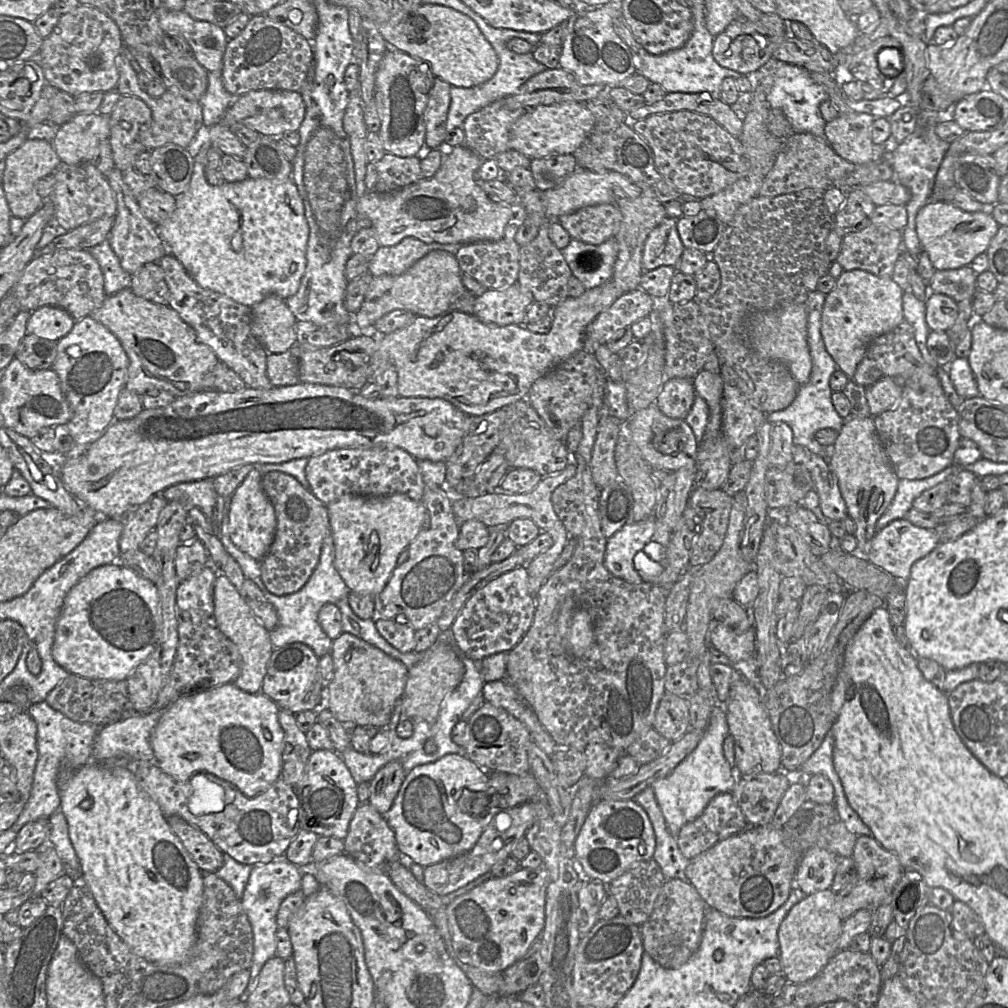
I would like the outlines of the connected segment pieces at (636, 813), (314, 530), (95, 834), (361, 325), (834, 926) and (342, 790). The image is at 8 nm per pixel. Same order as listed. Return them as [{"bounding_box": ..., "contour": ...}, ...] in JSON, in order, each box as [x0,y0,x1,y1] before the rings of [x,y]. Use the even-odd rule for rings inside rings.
[{"bounding_box":[573,800,655,885],"contour":[[[598,800],[589,811],[579,835],[576,838],[573,857],[581,866],[585,878],[598,880],[608,885],[636,864],[652,859],[655,836],[643,808],[635,800]]]},{"bounding_box":[260,472,331,596],"contour":[[[269,472],[262,478],[262,487],[274,505],[277,529],[267,554],[260,560],[261,579],[270,593],[285,596],[299,591],[319,562],[324,538],[331,532],[328,509],[289,474]]]},{"bounding_box":[60,761,203,965],"contour":[[[91,761],[73,773],[63,774],[60,780],[60,810],[67,820],[69,838],[80,861],[83,876],[105,919],[134,954],[156,965],[181,963],[196,941],[197,918],[203,901],[203,873],[171,830],[159,805],[140,788],[133,771],[122,766],[104,767],[100,763]]]},{"bounding_box":[354,251,466,332],"contour":[[[446,251],[427,254],[399,276],[376,276],[369,285],[362,306],[354,315],[354,326],[357,332],[371,332],[380,318],[394,310],[407,310],[428,318],[441,316],[450,311],[451,305],[466,291],[462,278],[455,255]]]},{"bounding_box":[777,890,843,984],"contour":[[[823,890],[795,904],[781,922],[777,938],[781,973],[789,983],[801,984],[815,977],[836,955],[843,920],[835,911],[835,892]]]},{"bounding_box":[295,749,359,840],"contour":[[[327,749],[312,751],[295,790],[300,800],[298,819],[301,829],[318,836],[333,836],[341,840],[346,838],[359,798],[357,784],[339,753]]]}]

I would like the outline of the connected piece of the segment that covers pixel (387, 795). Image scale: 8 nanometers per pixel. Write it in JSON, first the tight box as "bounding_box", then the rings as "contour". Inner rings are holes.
{"bounding_box":[369,760,407,815],"contour":[[[398,760],[381,767],[370,781],[369,803],[382,815],[390,810],[407,772]]]}

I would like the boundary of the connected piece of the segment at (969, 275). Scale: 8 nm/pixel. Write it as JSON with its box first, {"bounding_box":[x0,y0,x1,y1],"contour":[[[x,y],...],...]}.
{"bounding_box":[930,265,978,302],"contour":[[[969,265],[957,269],[936,270],[930,285],[933,292],[948,295],[960,302],[974,298],[978,291],[978,275]]]}

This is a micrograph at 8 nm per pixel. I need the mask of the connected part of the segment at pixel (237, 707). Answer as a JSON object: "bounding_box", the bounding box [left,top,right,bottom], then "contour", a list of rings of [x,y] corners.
{"bounding_box":[150,683,284,797],"contour":[[[234,683],[203,689],[179,697],[160,717],[150,737],[155,762],[159,768],[178,782],[188,782],[198,773],[211,774],[232,785],[246,797],[265,792],[282,774],[284,731],[278,715],[280,707],[261,692],[249,694]]]}

